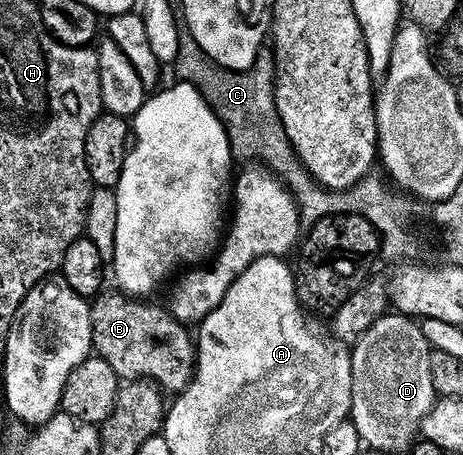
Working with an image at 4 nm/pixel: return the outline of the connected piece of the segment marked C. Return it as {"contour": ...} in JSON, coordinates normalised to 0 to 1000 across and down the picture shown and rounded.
{"contour":[[[395,70],[387,77],[387,103],[382,105],[380,127],[374,138],[374,152],[387,160],[384,169],[413,189],[430,196],[430,207],[451,226],[456,244],[469,253],[482,268],[482,279],[490,286],[490,305],[499,312],[499,336],[510,349],[533,347],[525,352],[551,352],[562,338],[570,347],[566,354],[583,369],[585,378],[598,385],[635,424],[641,429],[641,444],[648,455],[661,457],[672,444],[672,409],[676,393],[652,365],[629,327],[629,312],[620,305],[616,281],[607,273],[607,255],[598,246],[594,226],[594,141],[592,134],[577,132],[553,134],[540,154],[497,154],[477,141],[469,141],[417,88],[417,79]]]}

